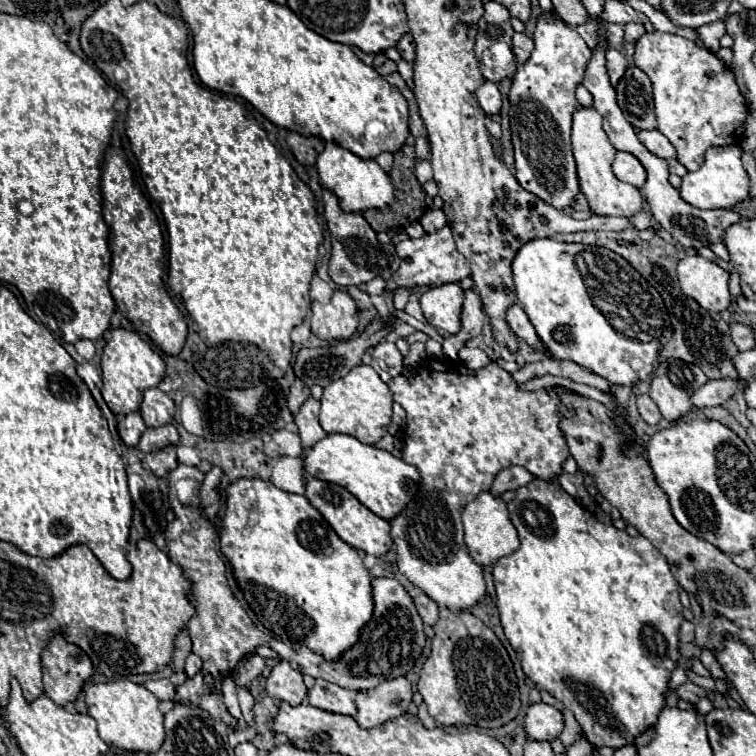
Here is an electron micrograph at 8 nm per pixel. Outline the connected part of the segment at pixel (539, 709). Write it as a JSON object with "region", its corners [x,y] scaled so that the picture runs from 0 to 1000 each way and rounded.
{"region":[[[716,927],[700,933],[694,948],[694,964],[700,970],[700,978],[731,980],[739,975],[745,962],[747,962],[747,951],[739,938]]]}

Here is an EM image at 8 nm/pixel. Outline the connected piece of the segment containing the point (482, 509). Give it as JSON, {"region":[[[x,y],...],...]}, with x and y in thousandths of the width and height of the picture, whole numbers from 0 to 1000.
{"region":[[[636,652],[628,663],[618,665],[612,673],[612,697],[615,697],[615,721],[620,726],[623,739],[636,747],[652,747],[657,739],[684,729],[687,710],[681,697],[673,689],[671,668],[663,663],[663,657],[652,657],[649,652]]]}

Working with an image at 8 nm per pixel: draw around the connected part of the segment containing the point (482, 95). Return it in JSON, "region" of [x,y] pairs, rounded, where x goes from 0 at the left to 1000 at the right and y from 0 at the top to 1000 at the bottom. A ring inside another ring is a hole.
{"region":[[[642,107],[636,115],[631,115],[628,126],[631,126],[631,134],[634,134],[636,144],[639,144],[644,152],[660,149],[660,144],[663,144],[663,123],[660,123],[660,118],[657,118],[655,110]]]}

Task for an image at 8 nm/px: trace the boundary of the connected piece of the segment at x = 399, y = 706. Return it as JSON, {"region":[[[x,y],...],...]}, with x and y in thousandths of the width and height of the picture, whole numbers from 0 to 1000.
{"region":[[[538,896],[512,898],[501,903],[496,911],[472,917],[475,943],[470,951],[483,964],[520,954],[528,946],[538,943],[544,919],[546,914],[544,914],[544,903]]]}

